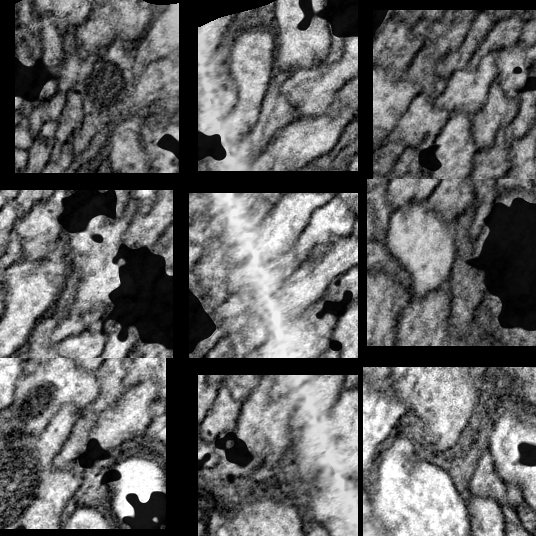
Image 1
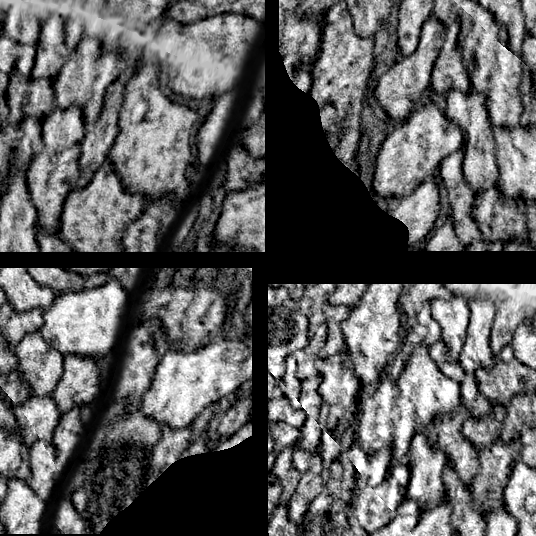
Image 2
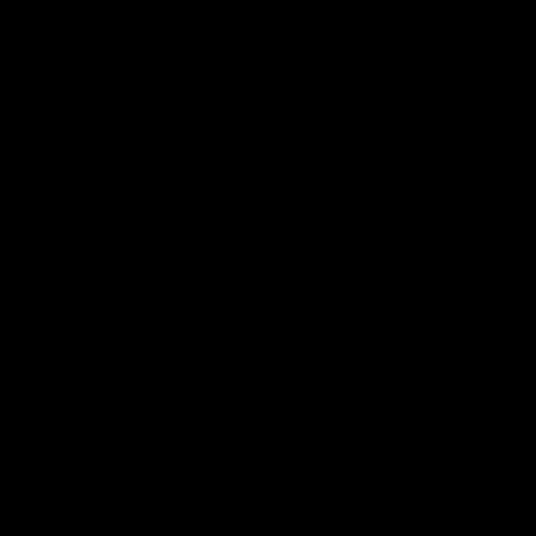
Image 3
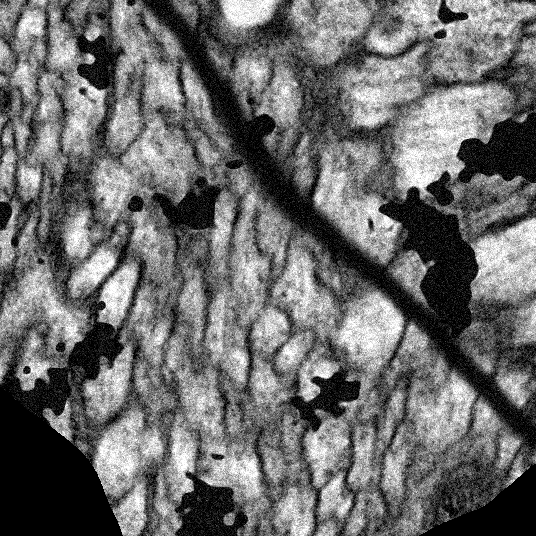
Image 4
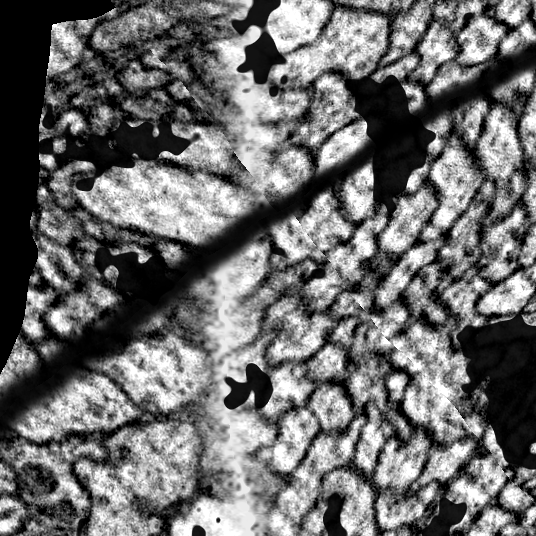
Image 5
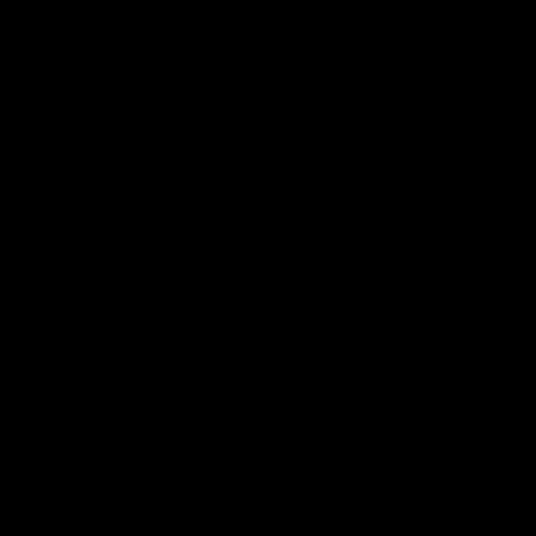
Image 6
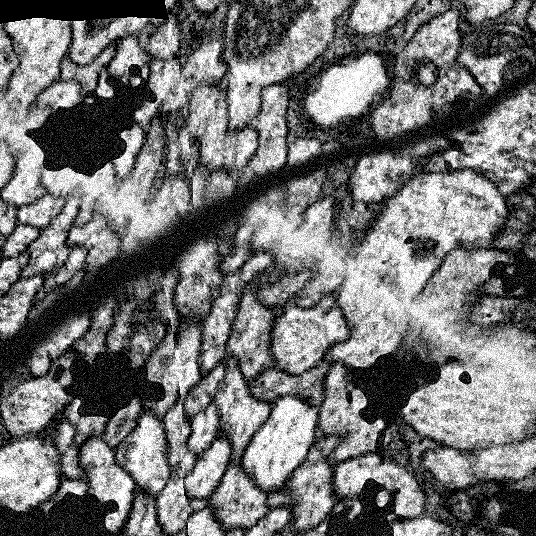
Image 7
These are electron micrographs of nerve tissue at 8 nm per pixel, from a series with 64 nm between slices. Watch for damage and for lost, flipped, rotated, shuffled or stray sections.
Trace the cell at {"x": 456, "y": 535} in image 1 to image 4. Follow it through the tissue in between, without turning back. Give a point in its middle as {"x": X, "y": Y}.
{"x": 450, "y": 132}

